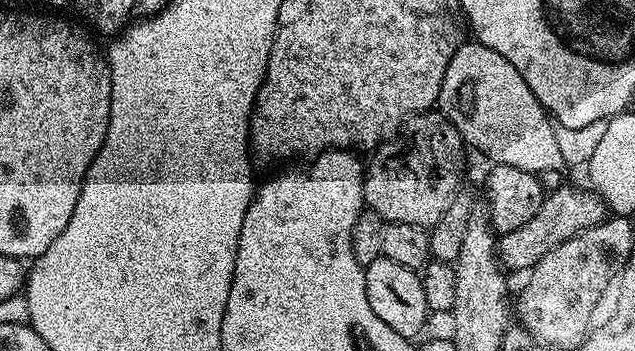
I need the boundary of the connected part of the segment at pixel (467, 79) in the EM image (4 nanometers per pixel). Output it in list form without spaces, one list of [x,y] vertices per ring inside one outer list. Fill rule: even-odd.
[[[467,41],[457,49],[453,61],[449,61],[449,69],[445,69],[445,81],[437,107],[455,126],[464,144],[488,155],[492,164],[504,163],[517,169],[542,173],[547,171],[547,163],[555,163],[556,124],[537,101],[533,89],[525,85],[525,77],[521,77],[521,73],[517,73],[517,69],[513,69],[513,65],[509,65],[501,53],[489,49],[484,43]]]

